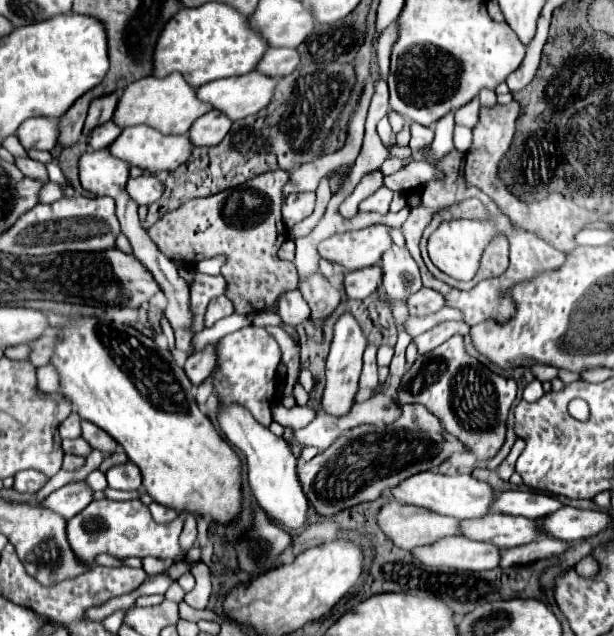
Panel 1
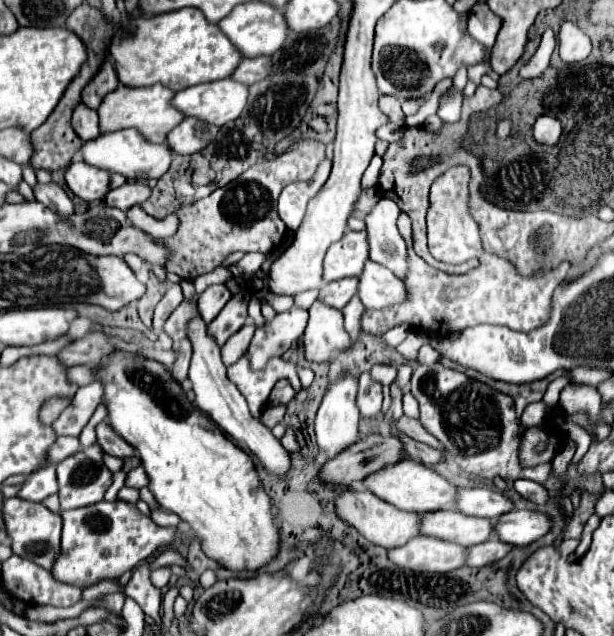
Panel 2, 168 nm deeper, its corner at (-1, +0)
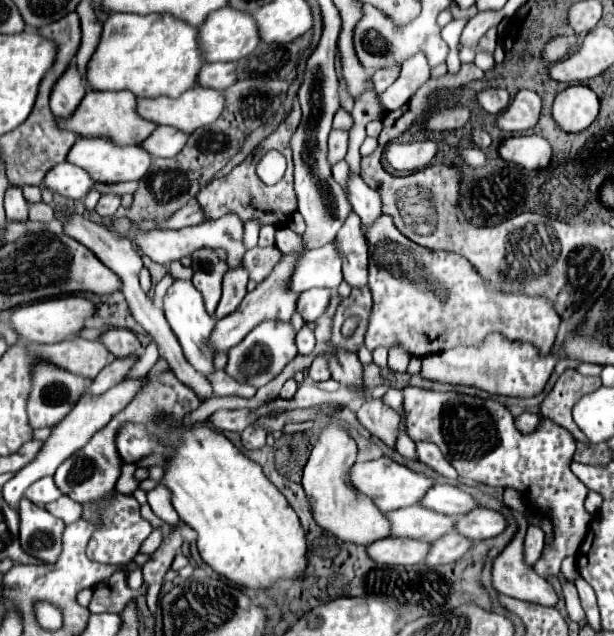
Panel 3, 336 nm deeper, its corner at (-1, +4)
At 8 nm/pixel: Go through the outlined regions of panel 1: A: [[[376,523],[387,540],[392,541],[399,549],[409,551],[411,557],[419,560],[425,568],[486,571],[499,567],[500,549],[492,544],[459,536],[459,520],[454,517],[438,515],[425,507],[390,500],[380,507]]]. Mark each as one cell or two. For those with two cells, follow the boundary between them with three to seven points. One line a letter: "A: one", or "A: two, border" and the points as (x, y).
A: two, border (458, 535), (447, 534), (428, 544), (412, 548), (409, 551)

